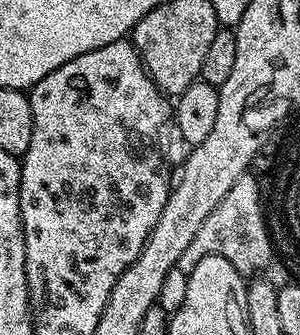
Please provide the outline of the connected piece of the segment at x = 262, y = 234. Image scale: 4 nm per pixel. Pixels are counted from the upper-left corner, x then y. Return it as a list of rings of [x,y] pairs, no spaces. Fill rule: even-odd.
[[[247,173],[228,190],[223,200],[204,219],[202,228],[195,235],[191,245],[183,251],[176,267],[185,275],[195,269],[205,256],[226,257],[244,275],[256,274],[273,259],[273,244],[267,226],[266,214],[263,215],[261,193],[258,183]]]

